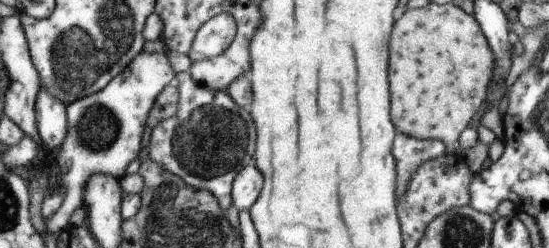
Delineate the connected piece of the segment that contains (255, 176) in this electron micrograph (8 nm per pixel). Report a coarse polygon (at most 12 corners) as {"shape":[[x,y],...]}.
{"shape":[[243,167],[231,185],[231,203],[247,211],[261,191],[255,167]]}

